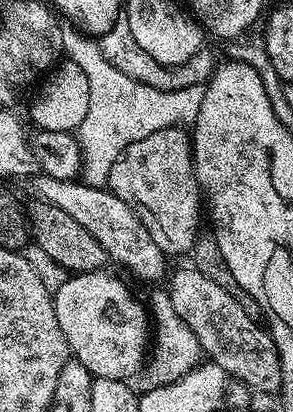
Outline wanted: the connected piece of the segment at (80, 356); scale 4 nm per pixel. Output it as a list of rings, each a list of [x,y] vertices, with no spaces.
[[[100,269],[98,271],[80,271],[72,274],[70,277],[64,278],[61,286],[54,288],[53,298],[55,301],[55,312],[57,313],[57,325],[61,325],[61,333],[65,333],[65,341],[69,345],[71,355],[81,365],[85,365],[85,369],[89,369],[89,373],[97,379],[122,379],[124,381],[130,380],[133,377],[138,376],[143,371],[145,366],[145,360],[149,355],[149,311],[146,306],[131,296],[131,291],[118,279],[115,275],[110,275],[110,270]]]

